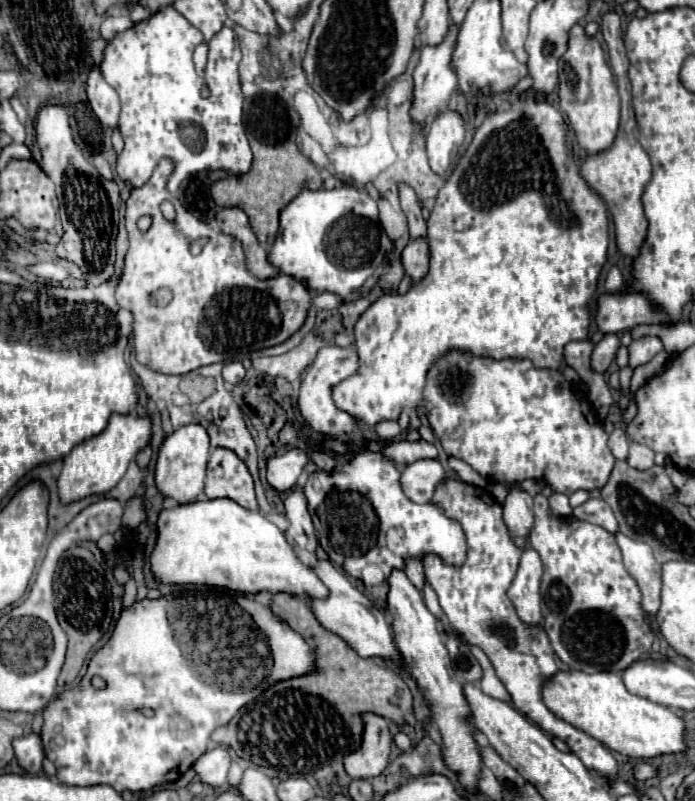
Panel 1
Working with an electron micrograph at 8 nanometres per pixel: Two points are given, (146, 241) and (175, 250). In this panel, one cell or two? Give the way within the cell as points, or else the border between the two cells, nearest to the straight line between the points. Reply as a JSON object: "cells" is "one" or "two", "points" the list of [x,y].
{"cells":"one","points":[[145,243],[166,258]]}

